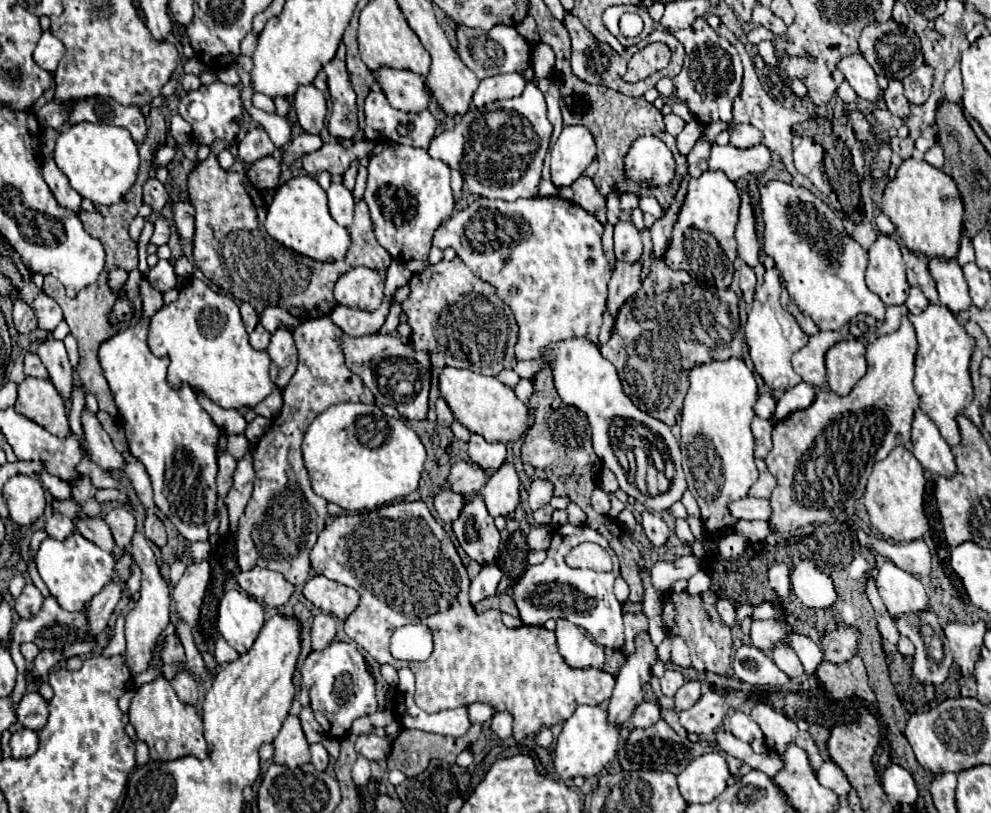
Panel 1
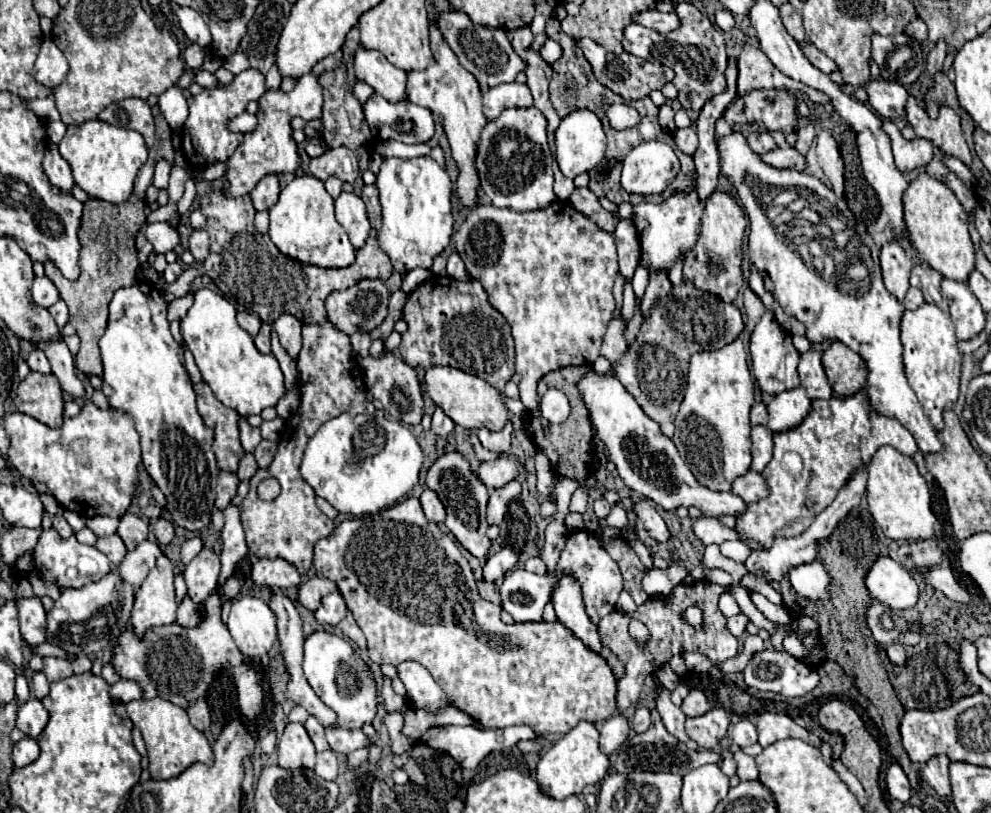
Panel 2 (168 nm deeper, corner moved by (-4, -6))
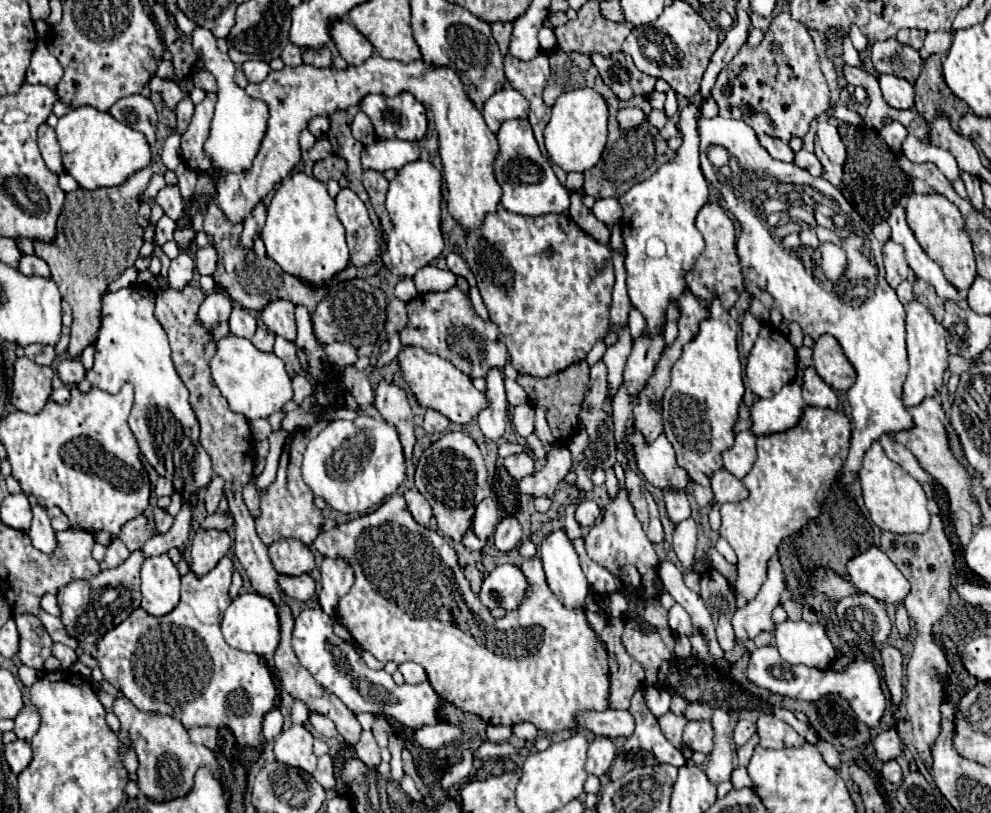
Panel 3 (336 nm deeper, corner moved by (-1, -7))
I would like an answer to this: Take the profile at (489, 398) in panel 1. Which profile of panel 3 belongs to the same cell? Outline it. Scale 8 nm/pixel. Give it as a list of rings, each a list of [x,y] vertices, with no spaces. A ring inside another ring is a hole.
[[[406,345],[398,353],[396,361],[402,369],[404,381],[410,385],[420,407],[434,409],[442,413],[444,417],[448,417],[452,423],[460,423],[460,425],[466,425],[470,419],[474,419],[480,413],[480,409],[484,409],[484,403],[486,403],[484,395],[478,389],[474,389],[468,375],[464,375],[460,369],[456,369],[446,359],[426,353],[422,347]]]

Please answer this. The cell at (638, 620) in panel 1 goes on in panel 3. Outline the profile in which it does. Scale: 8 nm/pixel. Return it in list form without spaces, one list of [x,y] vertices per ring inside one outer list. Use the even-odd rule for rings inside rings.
[[[666,713],[666,715],[662,715],[660,719],[658,719],[658,723],[660,723],[660,729],[662,729],[662,733],[664,733],[664,737],[674,745],[674,747],[678,747],[678,749],[682,749],[682,729],[684,729],[684,725],[686,725],[686,717],[682,717],[682,715],[674,715],[674,713]]]

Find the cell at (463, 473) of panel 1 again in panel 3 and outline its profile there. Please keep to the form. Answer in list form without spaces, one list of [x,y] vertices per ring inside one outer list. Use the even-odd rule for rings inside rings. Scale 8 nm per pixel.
[[[516,453],[502,459],[502,465],[514,479],[524,479],[534,473],[534,457],[530,453]]]

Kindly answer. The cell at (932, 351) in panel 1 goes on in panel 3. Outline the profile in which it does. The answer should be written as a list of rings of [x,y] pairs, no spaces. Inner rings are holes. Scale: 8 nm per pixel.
[[[910,301],[906,307],[906,345],[908,345],[908,363],[910,371],[904,381],[902,389],[902,401],[906,407],[920,405],[926,397],[936,397],[942,389],[942,375],[946,371],[948,361],[948,349],[944,341],[944,327],[932,319],[930,311],[920,305],[918,301]]]

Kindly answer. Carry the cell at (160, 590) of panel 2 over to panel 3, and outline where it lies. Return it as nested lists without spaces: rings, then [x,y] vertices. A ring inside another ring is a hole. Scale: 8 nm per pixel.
[[[168,555],[148,557],[142,567],[142,607],[150,615],[168,615],[180,601],[180,573]]]

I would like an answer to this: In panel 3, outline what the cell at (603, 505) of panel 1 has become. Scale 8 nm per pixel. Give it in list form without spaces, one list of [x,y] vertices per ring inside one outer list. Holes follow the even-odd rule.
[[[590,499],[582,501],[582,503],[578,505],[578,509],[576,509],[576,521],[578,521],[578,525],[580,525],[582,529],[594,525],[594,521],[598,519],[598,515],[600,515],[600,509],[598,509],[598,505],[596,505],[594,501],[590,501]]]

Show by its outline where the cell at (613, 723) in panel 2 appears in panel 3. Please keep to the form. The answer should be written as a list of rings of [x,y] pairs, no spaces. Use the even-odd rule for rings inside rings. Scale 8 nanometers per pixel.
[[[596,737],[592,743],[590,743],[590,749],[588,749],[588,761],[586,761],[586,771],[590,775],[596,775],[596,777],[602,777],[608,773],[612,761],[614,761],[614,755],[616,755],[616,749],[614,749],[614,743],[612,739],[608,737]]]

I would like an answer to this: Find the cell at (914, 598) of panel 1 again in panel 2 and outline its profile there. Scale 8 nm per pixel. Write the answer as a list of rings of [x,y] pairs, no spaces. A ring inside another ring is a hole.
[[[889,556],[877,558],[865,578],[869,594],[887,604],[891,610],[915,608],[919,598],[919,588],[915,578]]]

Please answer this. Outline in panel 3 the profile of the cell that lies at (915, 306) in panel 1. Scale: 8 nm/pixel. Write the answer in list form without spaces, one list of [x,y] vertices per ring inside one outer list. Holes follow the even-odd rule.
[[[902,281],[896,287],[896,293],[898,293],[898,299],[900,299],[902,305],[906,305],[906,303],[910,303],[914,299],[914,295],[912,295],[912,283],[910,281]]]

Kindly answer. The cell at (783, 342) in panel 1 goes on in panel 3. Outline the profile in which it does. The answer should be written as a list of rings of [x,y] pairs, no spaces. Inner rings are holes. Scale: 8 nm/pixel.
[[[764,325],[752,347],[752,355],[748,357],[748,363],[746,363],[748,387],[752,389],[754,395],[766,399],[776,395],[776,391],[780,391],[782,385],[794,381],[794,377],[796,377],[796,349],[788,343],[786,335],[780,329],[772,325]]]

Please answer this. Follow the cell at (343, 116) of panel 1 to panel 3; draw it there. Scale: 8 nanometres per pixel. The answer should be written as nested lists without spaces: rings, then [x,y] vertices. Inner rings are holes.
[[[306,47],[302,51],[302,59],[304,59],[304,63],[314,65],[314,67],[330,67],[332,65],[332,53],[328,47],[320,47],[320,49]]]

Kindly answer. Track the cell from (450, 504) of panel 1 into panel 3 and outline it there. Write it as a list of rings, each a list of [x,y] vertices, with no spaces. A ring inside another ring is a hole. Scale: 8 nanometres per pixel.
[[[416,489],[406,491],[406,493],[404,493],[404,499],[406,499],[408,511],[410,511],[412,517],[416,519],[416,523],[428,527],[428,521],[430,521],[430,517],[432,517],[432,507],[428,505],[428,501],[426,501]]]

